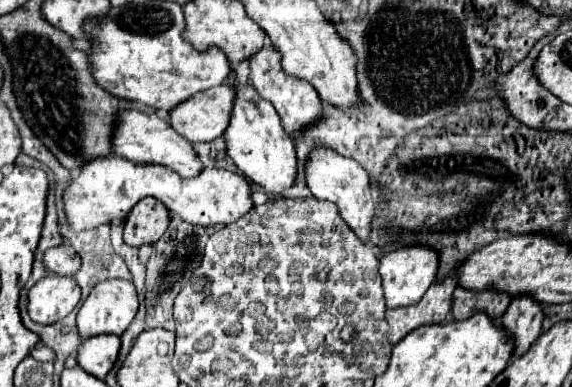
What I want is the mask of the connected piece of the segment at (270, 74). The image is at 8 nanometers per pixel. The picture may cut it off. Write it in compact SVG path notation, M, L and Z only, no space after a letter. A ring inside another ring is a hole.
M269 43L259 53L255 53L255 57L249 59L249 63L251 63L249 81L253 83L257 93L277 109L283 129L291 137L303 133L309 125L323 119L323 105L321 105L319 93L307 81L293 81L291 77L285 77L283 69L281 69L281 57L277 57L277 51Z

